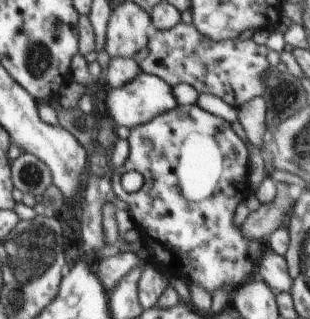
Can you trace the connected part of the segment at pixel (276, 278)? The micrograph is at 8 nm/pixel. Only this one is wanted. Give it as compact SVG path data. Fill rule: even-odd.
M266 251L256 267L256 273L275 293L288 293L293 280L289 275L286 259L274 251Z

